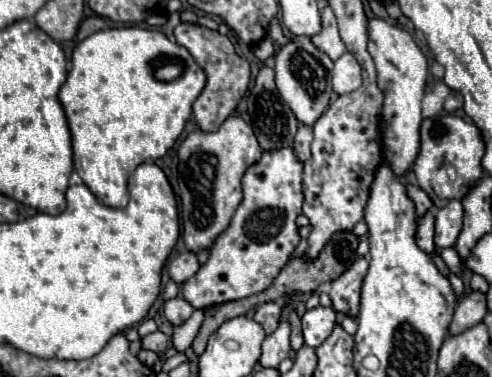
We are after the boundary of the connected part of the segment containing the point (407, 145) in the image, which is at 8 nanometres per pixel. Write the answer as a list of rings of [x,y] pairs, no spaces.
[[[369,19],[369,53],[377,67],[379,89],[385,95],[383,117],[387,121],[387,159],[397,175],[405,175],[419,153],[419,127],[423,121],[421,99],[427,81],[427,59],[405,29],[395,29],[383,19]]]

